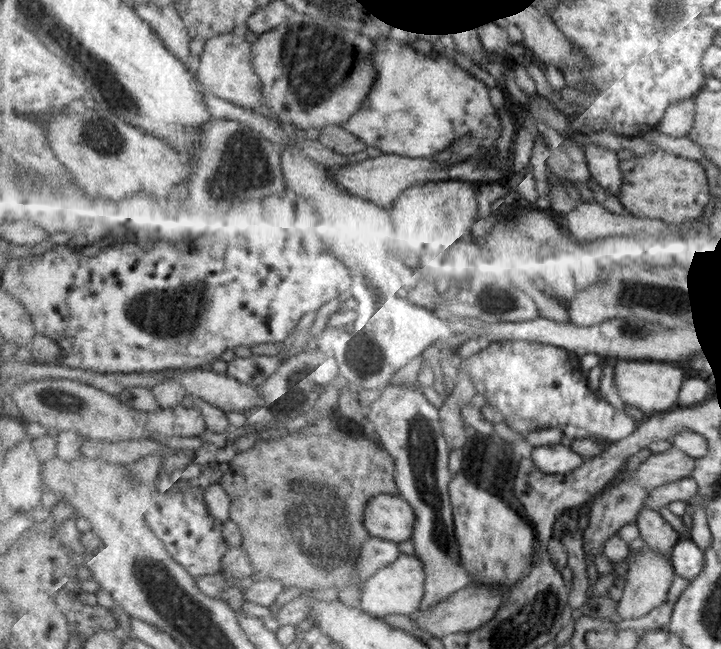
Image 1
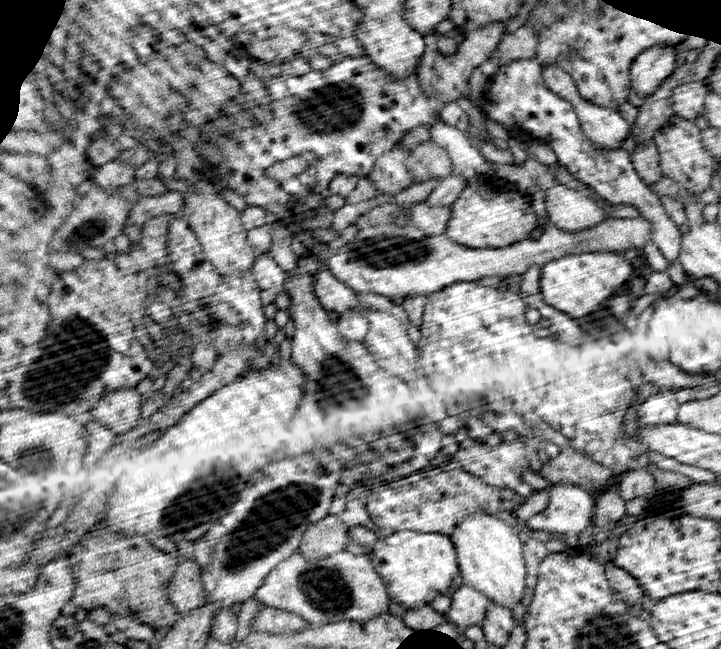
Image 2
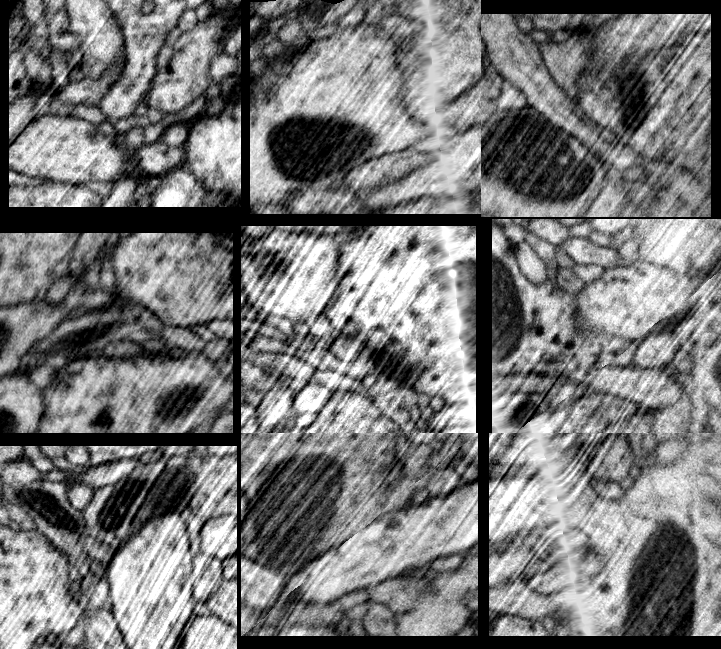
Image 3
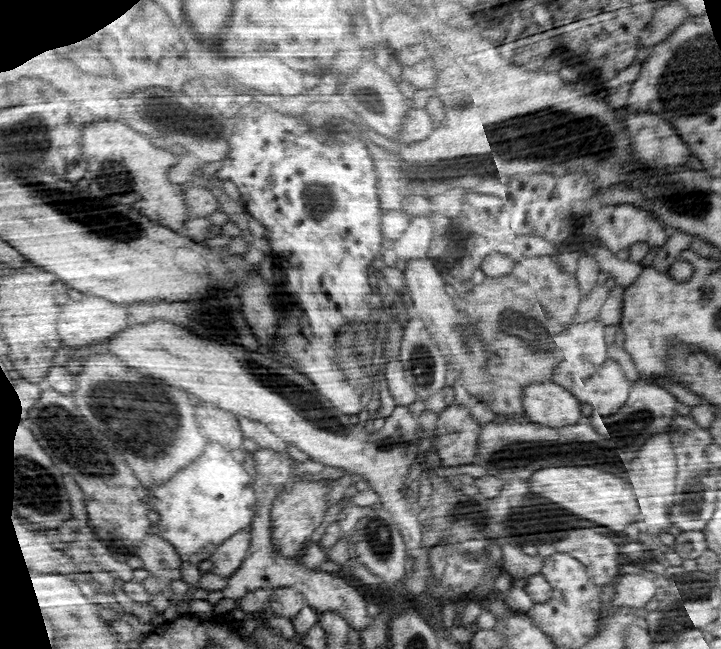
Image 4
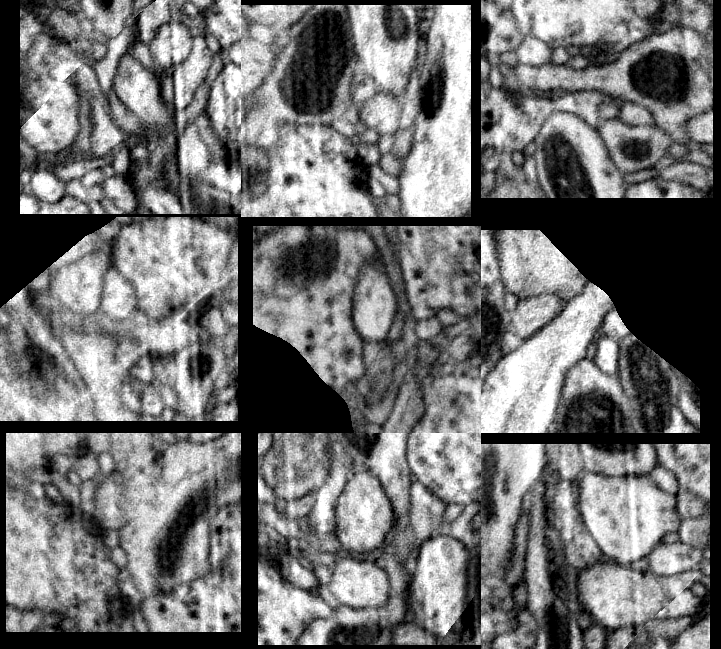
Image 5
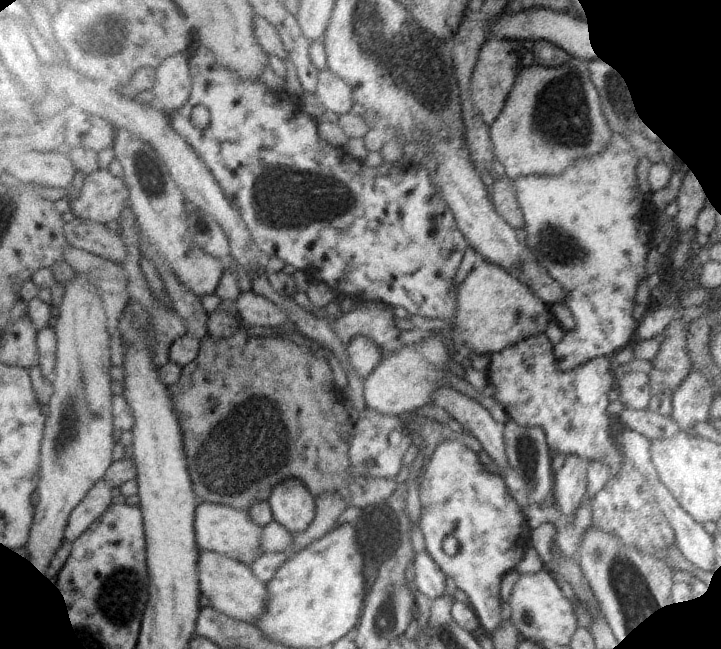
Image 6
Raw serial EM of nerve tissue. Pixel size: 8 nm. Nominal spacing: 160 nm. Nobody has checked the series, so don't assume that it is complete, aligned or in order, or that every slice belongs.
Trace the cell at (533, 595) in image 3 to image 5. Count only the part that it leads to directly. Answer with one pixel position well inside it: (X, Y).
(15, 624)

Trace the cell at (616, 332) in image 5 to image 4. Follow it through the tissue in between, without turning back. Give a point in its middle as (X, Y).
(26, 394)

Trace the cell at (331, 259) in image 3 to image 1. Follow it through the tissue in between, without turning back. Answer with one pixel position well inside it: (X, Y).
(428, 219)

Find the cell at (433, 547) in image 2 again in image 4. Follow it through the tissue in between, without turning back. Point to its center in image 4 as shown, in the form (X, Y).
(211, 500)

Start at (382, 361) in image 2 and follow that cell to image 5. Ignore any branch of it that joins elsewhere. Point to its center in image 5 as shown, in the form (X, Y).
(631, 147)

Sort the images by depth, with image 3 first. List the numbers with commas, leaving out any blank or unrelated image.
3, 6, 1, 4, 5, 2

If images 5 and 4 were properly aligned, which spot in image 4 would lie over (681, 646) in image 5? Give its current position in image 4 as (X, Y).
(261, 625)

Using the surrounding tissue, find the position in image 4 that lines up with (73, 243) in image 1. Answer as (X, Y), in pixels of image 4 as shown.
(230, 147)

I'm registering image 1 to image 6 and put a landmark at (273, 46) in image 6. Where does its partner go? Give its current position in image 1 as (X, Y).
(53, 231)

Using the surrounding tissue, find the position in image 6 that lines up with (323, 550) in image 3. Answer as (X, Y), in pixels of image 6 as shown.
(196, 450)

